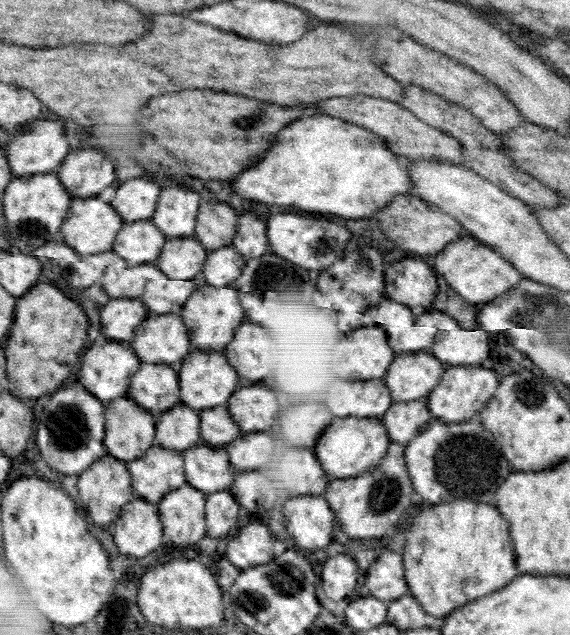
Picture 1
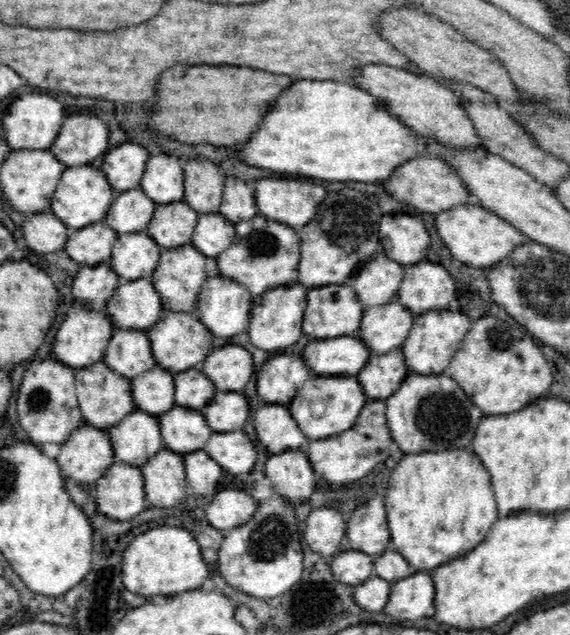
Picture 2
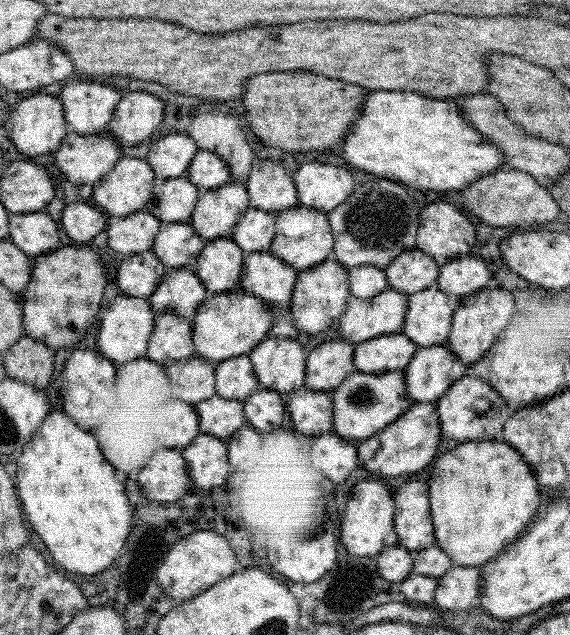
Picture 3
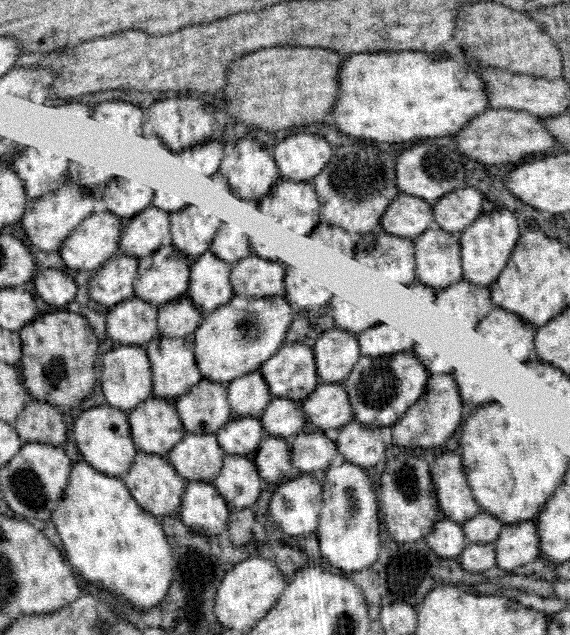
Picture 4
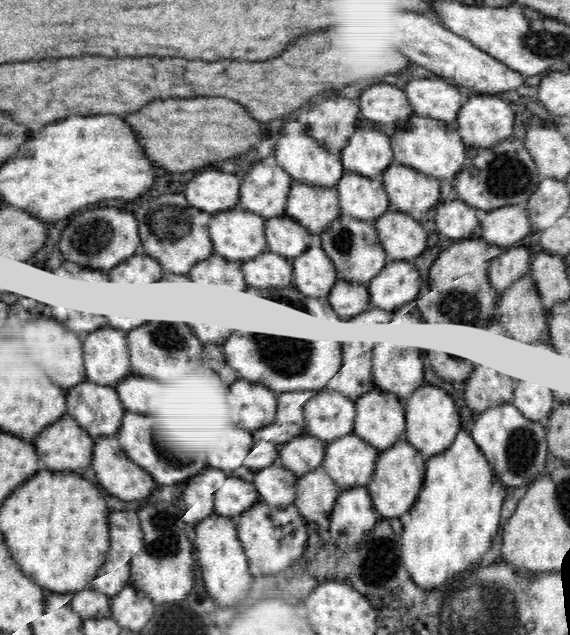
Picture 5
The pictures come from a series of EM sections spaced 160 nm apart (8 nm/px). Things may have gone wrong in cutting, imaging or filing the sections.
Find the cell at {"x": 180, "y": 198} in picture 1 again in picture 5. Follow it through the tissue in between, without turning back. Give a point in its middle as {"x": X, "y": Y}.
{"x": 298, "y": 155}

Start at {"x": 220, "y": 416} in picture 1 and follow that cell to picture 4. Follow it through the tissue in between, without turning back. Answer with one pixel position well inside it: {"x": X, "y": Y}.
{"x": 249, "y": 395}

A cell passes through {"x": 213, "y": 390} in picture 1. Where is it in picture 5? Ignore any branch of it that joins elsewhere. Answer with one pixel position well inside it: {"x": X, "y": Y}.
{"x": 287, "y": 354}

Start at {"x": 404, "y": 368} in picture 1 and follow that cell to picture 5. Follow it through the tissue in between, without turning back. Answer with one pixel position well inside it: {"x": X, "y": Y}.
{"x": 106, "y": 354}

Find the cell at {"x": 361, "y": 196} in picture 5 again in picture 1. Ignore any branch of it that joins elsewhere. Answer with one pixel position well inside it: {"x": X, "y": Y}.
{"x": 139, "y": 243}

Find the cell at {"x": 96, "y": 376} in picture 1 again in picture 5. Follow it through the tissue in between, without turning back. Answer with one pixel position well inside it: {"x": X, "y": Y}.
{"x": 397, "y": 364}

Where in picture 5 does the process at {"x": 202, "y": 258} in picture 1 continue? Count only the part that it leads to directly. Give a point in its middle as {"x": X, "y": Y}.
{"x": 315, "y": 209}

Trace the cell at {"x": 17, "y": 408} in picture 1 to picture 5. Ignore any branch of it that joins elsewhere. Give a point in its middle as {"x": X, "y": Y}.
{"x": 489, "y": 384}

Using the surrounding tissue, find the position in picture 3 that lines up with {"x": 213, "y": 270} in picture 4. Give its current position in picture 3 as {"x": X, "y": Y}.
{"x": 232, "y": 248}

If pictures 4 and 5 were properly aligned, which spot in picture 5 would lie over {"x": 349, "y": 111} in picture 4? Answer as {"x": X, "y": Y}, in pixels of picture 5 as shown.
{"x": 161, "y": 169}

